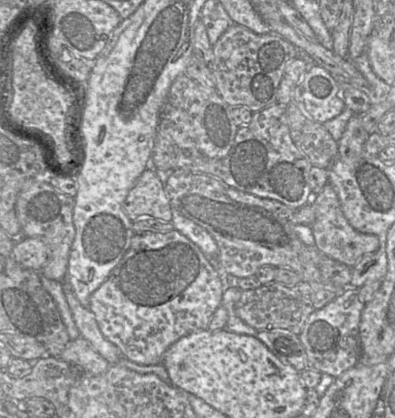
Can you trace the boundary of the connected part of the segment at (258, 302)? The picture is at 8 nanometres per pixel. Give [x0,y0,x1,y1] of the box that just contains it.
[235,281,336,336]

